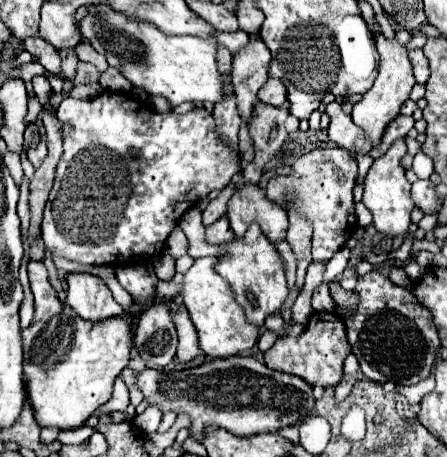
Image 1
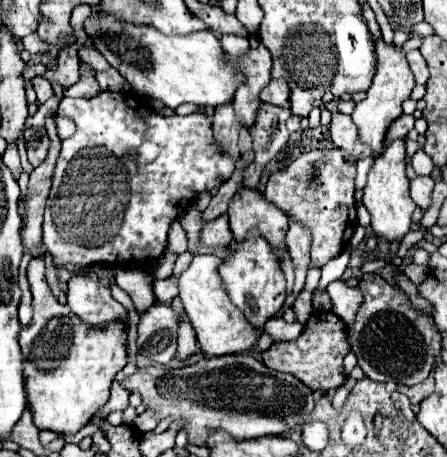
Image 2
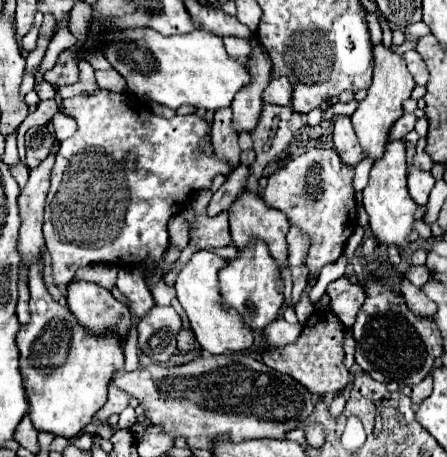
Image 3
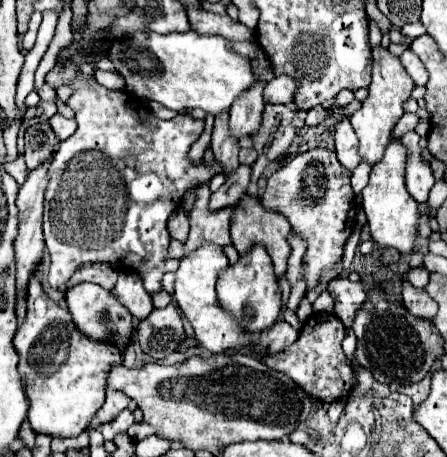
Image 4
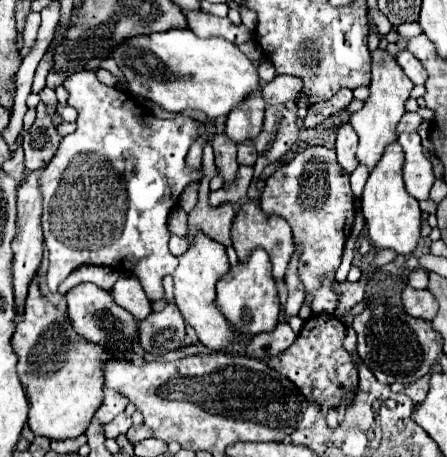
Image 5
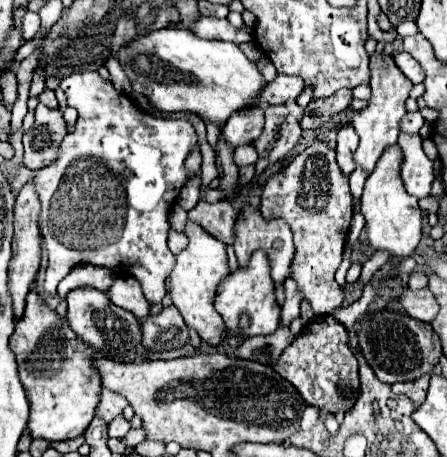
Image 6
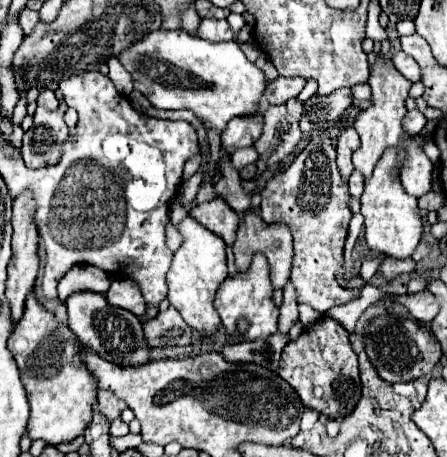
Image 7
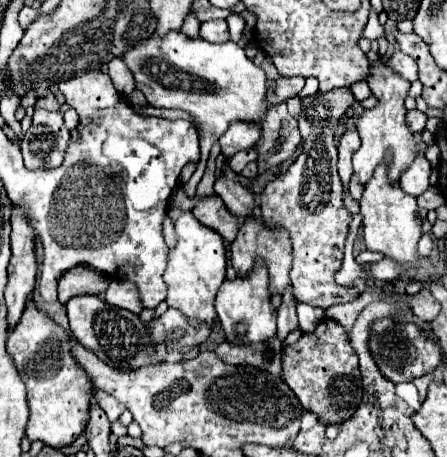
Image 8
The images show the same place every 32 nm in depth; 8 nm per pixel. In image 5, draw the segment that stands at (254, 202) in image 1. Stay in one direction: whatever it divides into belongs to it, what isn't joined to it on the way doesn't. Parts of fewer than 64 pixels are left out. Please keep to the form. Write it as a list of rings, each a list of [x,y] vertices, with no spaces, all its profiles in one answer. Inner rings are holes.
[[[252,200],[242,202],[236,216],[234,216],[234,222],[232,222],[232,246],[238,252],[240,260],[246,260],[248,254],[258,246],[266,248],[266,252],[268,252],[268,256],[272,260],[272,266],[274,266],[274,278],[276,280],[284,278],[284,272],[288,268],[288,260],[290,260],[290,256],[294,252],[290,224],[282,216],[272,216],[272,214],[266,216],[262,212],[262,208]]]

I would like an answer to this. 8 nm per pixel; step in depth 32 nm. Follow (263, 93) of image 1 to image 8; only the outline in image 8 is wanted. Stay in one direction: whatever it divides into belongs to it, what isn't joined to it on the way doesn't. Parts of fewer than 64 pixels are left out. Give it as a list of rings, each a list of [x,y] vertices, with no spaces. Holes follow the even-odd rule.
[[[278,78],[274,82],[268,82],[266,102],[268,104],[282,104],[288,98],[294,98],[304,88],[304,78]]]

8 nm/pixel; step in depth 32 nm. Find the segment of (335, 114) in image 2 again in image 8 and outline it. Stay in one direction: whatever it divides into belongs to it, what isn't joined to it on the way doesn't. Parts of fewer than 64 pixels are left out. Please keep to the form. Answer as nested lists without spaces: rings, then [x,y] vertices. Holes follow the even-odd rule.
[[[348,130],[338,142],[338,172],[340,172],[340,178],[346,188],[348,188],[350,176],[352,176],[352,154],[358,148],[360,148],[360,136],[356,130]]]

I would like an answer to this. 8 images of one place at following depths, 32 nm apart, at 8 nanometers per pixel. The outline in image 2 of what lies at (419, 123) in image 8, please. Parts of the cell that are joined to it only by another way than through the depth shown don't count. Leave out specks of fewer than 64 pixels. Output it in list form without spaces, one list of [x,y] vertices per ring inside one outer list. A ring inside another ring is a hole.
[[[406,114],[398,116],[398,118],[390,124],[390,128],[388,128],[388,132],[386,132],[384,148],[386,148],[390,142],[398,140],[398,138],[406,138],[406,134],[408,134],[412,128],[414,128],[414,116],[406,116]]]

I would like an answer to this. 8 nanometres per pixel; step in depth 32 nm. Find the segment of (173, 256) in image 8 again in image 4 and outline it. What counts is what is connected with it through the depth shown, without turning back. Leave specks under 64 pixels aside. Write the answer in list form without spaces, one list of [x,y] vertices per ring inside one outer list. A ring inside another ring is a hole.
[[[206,242],[198,250],[194,250],[188,258],[180,260],[180,268],[176,270],[176,286],[174,286],[174,298],[178,300],[184,316],[190,320],[198,344],[202,344],[212,354],[226,352],[230,348],[242,348],[252,344],[252,334],[246,332],[238,320],[224,312],[224,308],[218,304],[216,294],[216,280],[218,274],[228,266],[228,258],[222,254],[222,248],[216,244]]]

